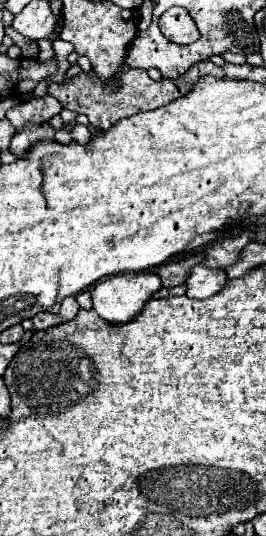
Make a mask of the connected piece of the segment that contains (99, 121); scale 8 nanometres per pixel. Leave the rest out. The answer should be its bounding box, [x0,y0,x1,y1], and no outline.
[48,61,224,131]

